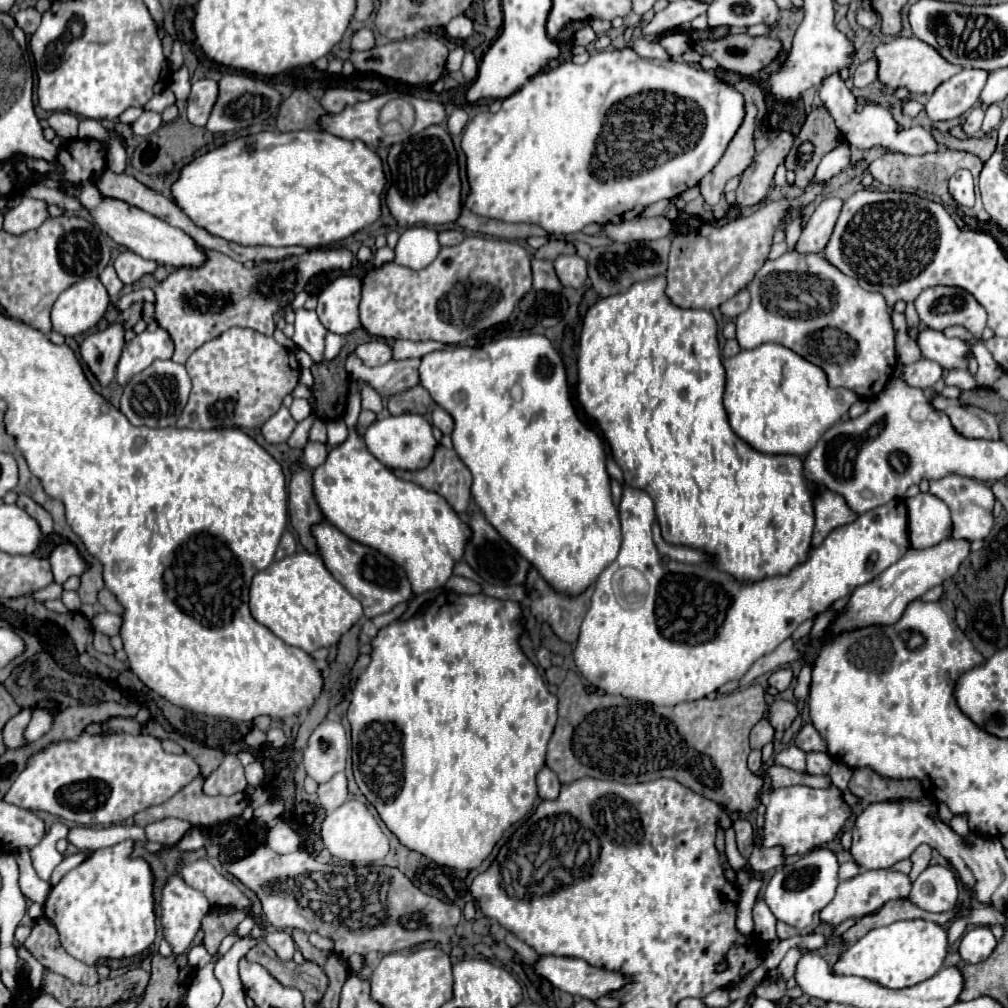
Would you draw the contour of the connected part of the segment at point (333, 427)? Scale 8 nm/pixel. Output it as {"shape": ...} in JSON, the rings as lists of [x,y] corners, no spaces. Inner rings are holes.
{"shape":[[[343,418],[327,422],[327,436],[329,436],[329,444],[331,446],[337,446],[337,444],[347,440],[347,426],[345,426]]]}

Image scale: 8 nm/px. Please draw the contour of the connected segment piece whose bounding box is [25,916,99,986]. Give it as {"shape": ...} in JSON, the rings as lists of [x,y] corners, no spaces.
{"shape":[[[41,916],[35,926],[31,936],[25,940],[27,950],[51,972],[61,974],[77,984],[87,984],[93,986],[99,982],[97,966],[89,966],[65,952],[65,948],[59,942],[57,930],[45,916]]]}

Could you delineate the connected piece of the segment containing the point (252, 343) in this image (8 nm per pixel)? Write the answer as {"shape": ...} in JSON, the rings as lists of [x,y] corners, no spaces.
{"shape":[[[229,328],[221,336],[203,344],[189,356],[185,368],[193,380],[193,390],[183,414],[177,420],[177,428],[203,428],[203,430],[263,426],[269,420],[269,416],[273,416],[277,408],[281,408],[283,398],[293,392],[293,388],[299,382],[299,370],[301,370],[295,354],[285,346],[277,344],[273,336],[265,336],[247,328]]]}

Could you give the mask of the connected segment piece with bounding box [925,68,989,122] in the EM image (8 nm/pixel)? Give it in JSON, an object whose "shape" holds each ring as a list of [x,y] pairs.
{"shape":[[[965,68],[959,74],[951,76],[943,82],[929,102],[925,104],[925,112],[929,120],[953,120],[965,114],[977,100],[987,82],[989,72],[977,68]]]}

